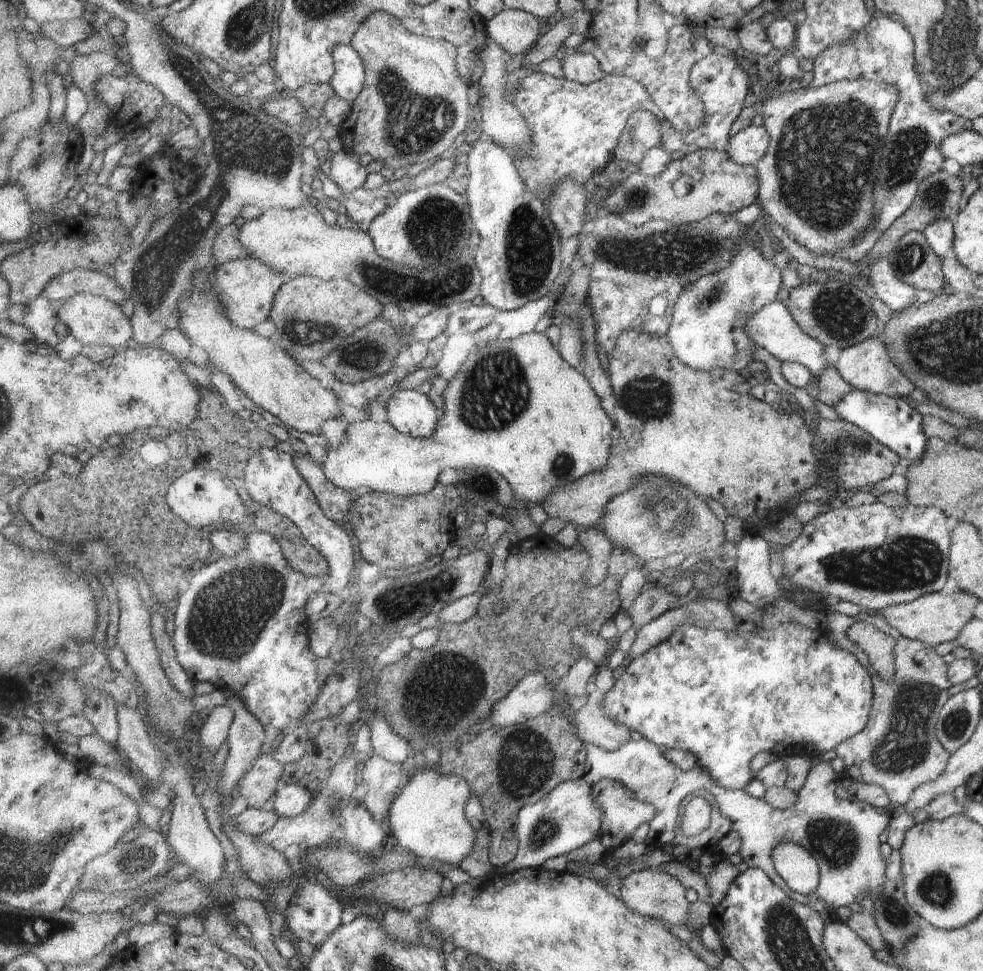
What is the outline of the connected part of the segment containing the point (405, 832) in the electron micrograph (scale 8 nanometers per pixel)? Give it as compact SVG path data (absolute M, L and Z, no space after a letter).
M430 765L412 773L404 793L392 806L387 828L399 841L399 848L426 860L459 867L474 854L478 830L466 818L466 804L473 795L470 784L459 775L442 775Z

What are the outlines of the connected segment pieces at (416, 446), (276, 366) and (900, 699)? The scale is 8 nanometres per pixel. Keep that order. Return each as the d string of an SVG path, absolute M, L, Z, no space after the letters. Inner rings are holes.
M501 326L500 335L498 329L498 337L479 353L470 355L450 381L445 395L447 406L441 410L442 417L433 438L407 436L389 421L364 420L352 423L346 442L339 447L329 444L326 448L328 457L324 468L330 480L352 492L366 488L410 497L434 491L440 474L448 468L492 468L508 478L517 495L518 504L507 516L517 527L520 541L541 533L541 526L530 516L530 504L542 505L553 493L567 489L570 484L584 480L586 476L605 472L611 466L614 448L612 438L617 426L615 420L604 410L600 396L594 391L585 374L561 356L545 332L533 331L517 338L514 327L510 333L508 331Z
M215 260L211 266L202 267L194 274L196 294L190 295L180 304L180 328L196 347L208 353L210 361L218 369L230 375L234 384L254 403L293 429L322 435L321 425L342 414L337 394L334 390L326 390L318 378L306 372L300 363L297 364L278 339L262 338L252 329L233 322L225 302L221 300L209 277L220 266L222 263Z
M863 611L857 616L850 617L844 614L826 612L827 627L826 632L830 640L835 641L839 648L844 648L847 652L854 654L862 667L868 672L873 685L873 702L866 727L858 732L851 739L842 742L836 748L836 755L844 761L844 776L851 778L854 782L862 782L880 786L890 799L890 812L902 809L907 804L912 792L923 783L934 781L946 769L950 754L939 744L935 736L935 725L944 704L949 700L948 689L952 686L947 680L947 665L943 658L938 656L934 647L928 647L919 641L906 639L898 630L891 628L886 620L879 616L877 612ZM858 622L871 623L876 629L887 633L894 638L895 645L895 674L890 682L885 682L876 673L876 670L869 662L864 650L858 644L850 640L846 632Z

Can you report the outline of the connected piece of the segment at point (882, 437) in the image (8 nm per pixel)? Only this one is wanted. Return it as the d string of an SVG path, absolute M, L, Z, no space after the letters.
M855 389L834 410L844 421L858 426L898 457L906 458L910 463L918 463L927 453L929 439L922 431L923 416L903 399L889 398L885 395L876 395Z

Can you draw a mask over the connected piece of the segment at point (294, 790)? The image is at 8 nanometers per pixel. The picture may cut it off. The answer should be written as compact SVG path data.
M283 783L274 800L274 810L281 817L298 817L311 808L314 797L311 791L302 784L287 785Z

